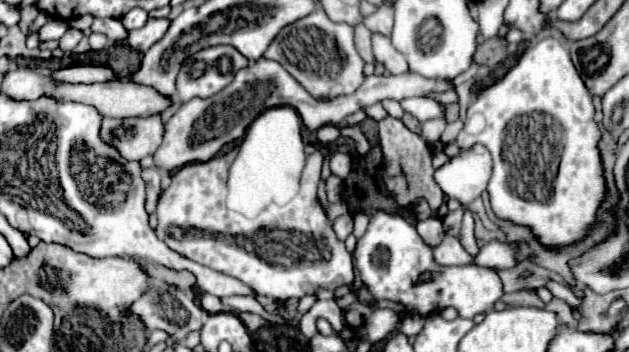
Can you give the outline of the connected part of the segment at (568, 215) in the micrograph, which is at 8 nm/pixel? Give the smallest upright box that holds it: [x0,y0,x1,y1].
[457,37,605,247]

